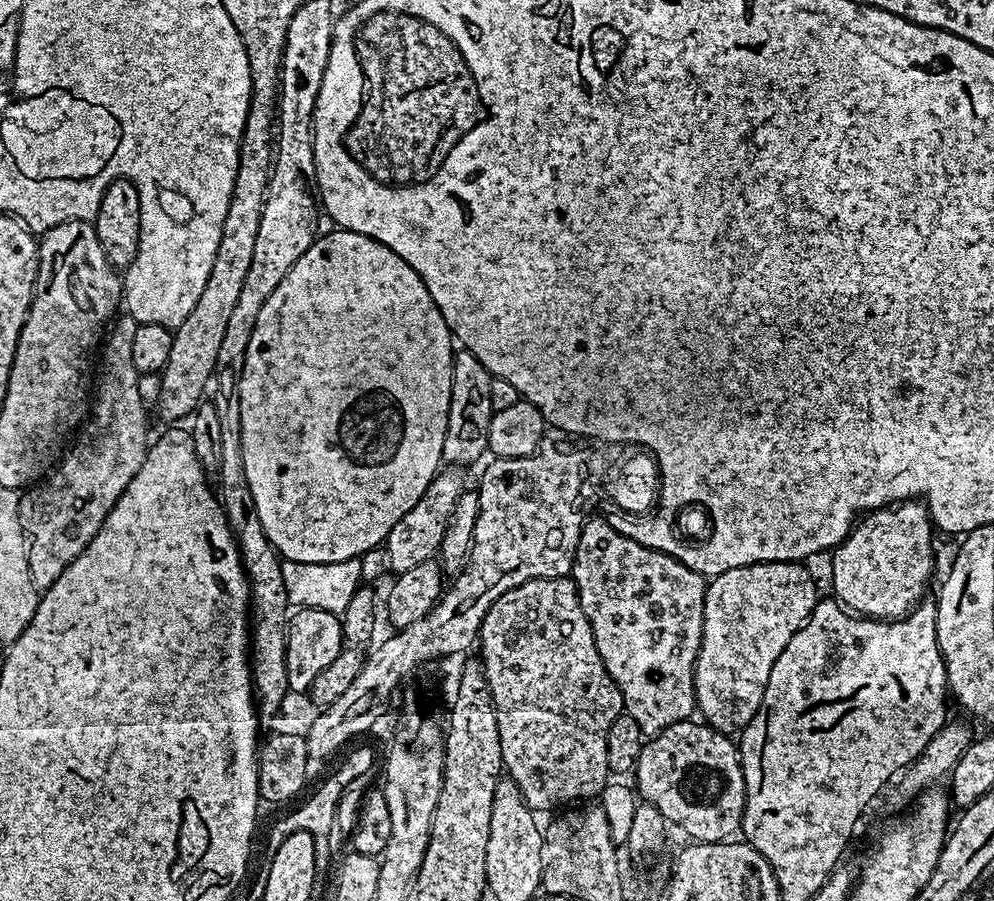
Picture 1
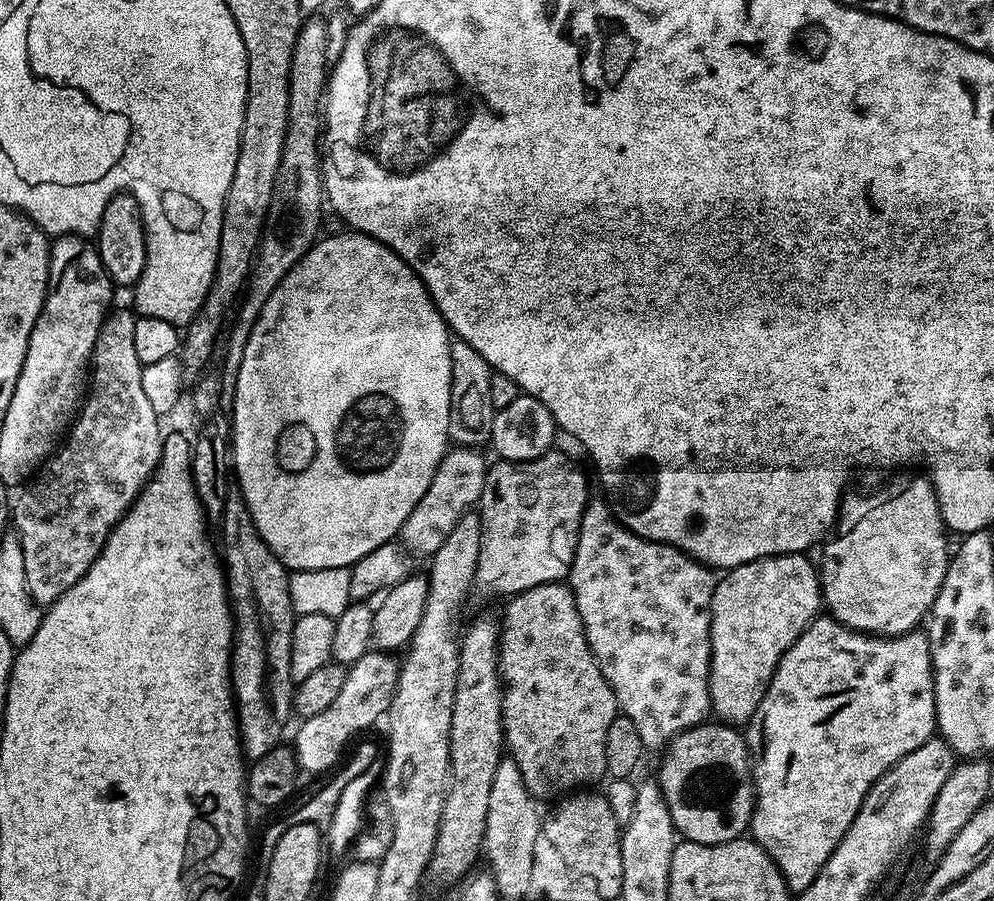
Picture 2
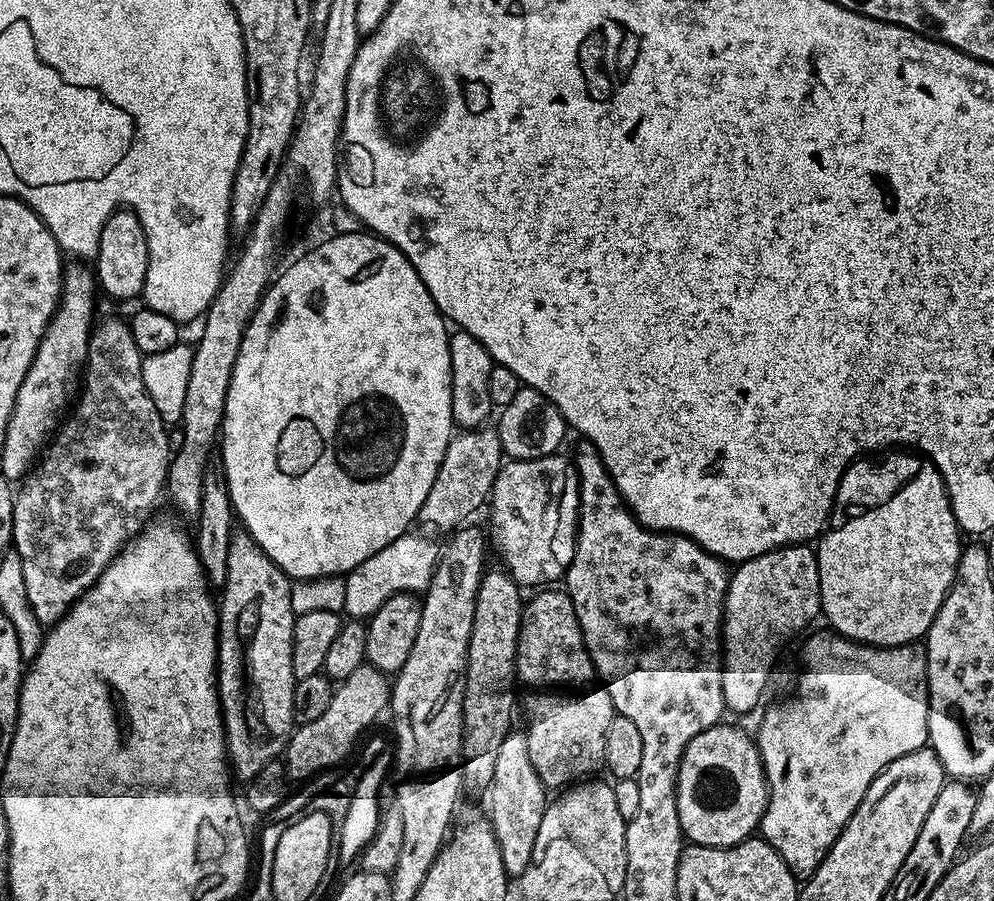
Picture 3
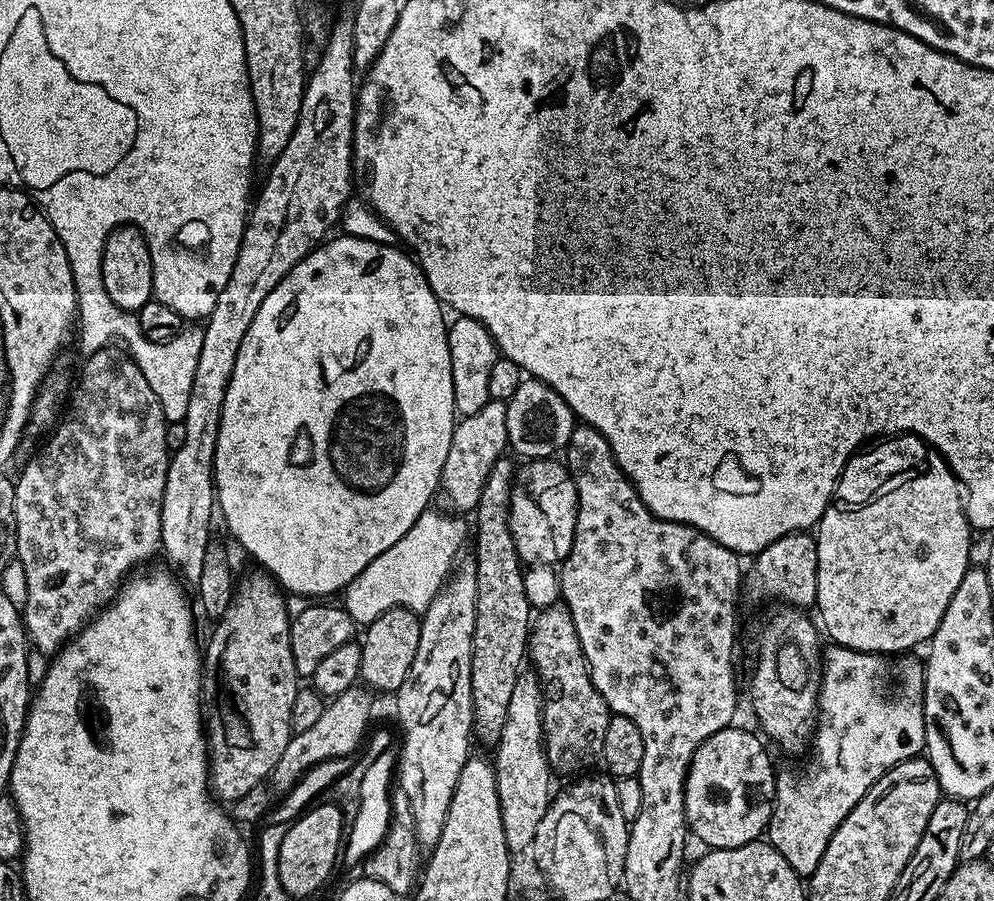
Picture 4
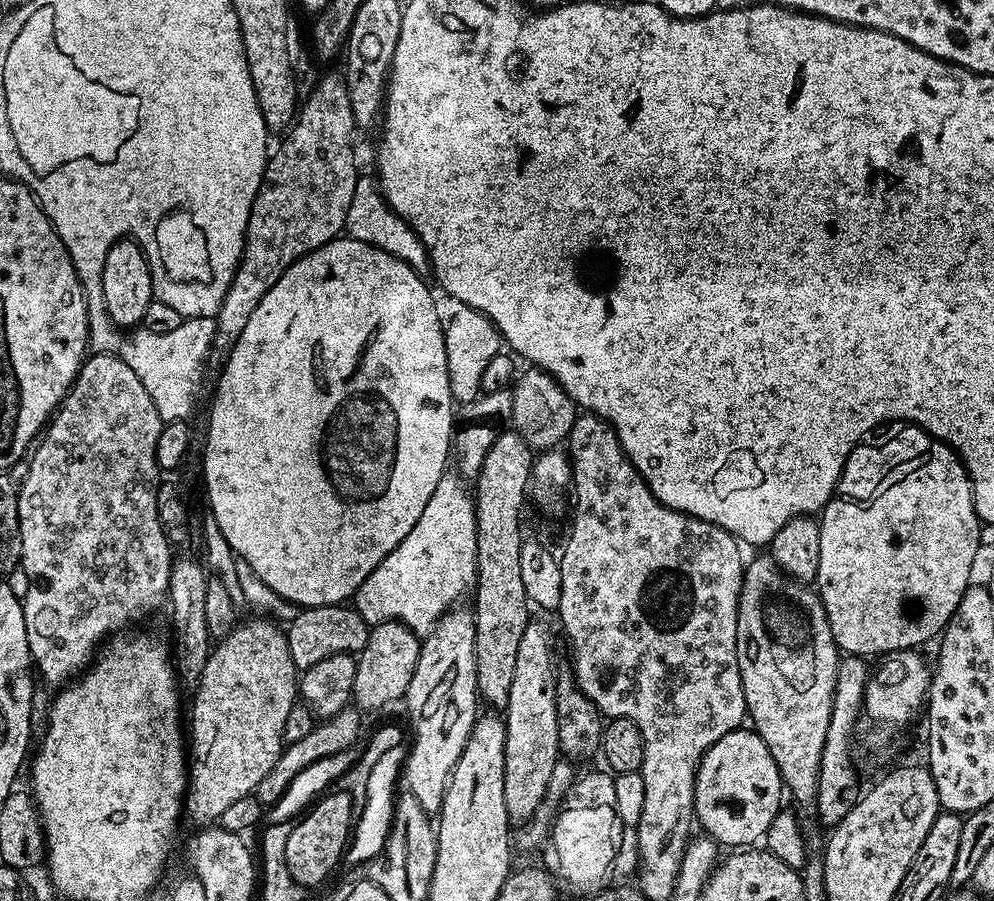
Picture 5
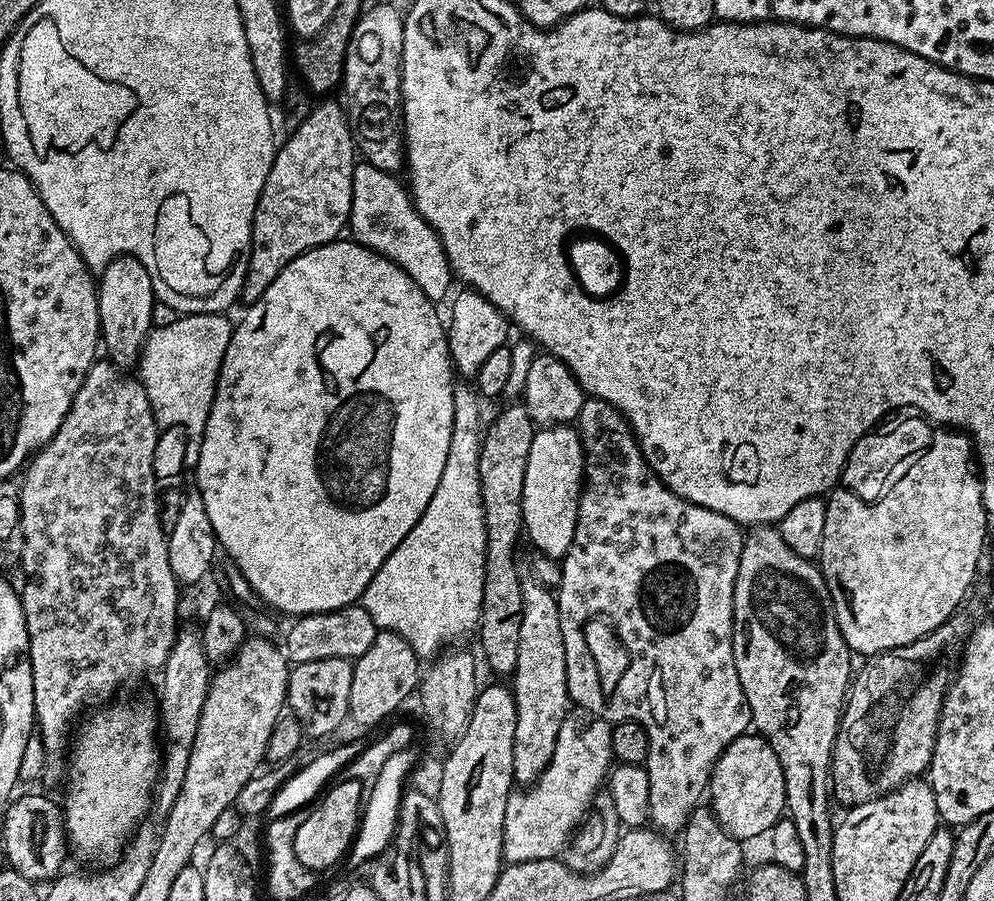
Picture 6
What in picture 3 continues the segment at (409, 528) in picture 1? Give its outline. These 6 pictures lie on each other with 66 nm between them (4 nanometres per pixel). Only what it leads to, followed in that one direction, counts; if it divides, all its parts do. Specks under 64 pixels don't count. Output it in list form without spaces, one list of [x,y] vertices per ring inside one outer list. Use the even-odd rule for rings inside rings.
[[[481,426],[455,433],[448,441],[434,485],[419,510],[417,521],[430,528],[429,531],[436,530],[443,534],[465,525],[469,521],[467,519],[491,497],[503,461],[503,448],[495,427]]]

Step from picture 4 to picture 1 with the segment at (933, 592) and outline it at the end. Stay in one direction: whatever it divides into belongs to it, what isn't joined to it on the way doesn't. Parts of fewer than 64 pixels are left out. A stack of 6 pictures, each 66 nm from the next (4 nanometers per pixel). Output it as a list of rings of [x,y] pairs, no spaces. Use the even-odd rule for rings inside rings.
[[[919,499],[867,513],[831,553],[835,599],[858,616],[901,620],[925,599],[924,591],[932,580],[932,571],[936,568],[932,532],[932,519]]]

